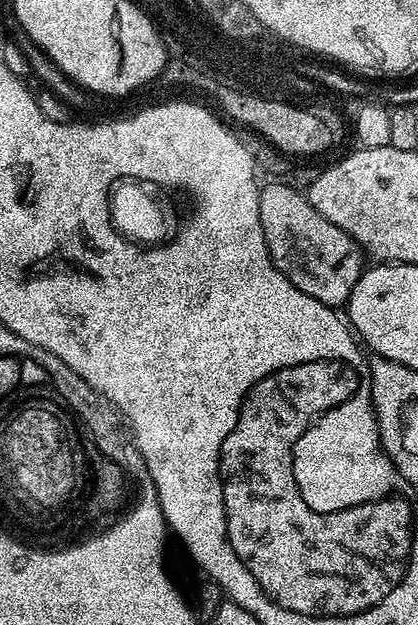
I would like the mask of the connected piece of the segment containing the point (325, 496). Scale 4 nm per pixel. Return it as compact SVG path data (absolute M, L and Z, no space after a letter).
M371 389L359 391L357 397L353 397L349 403L339 405L335 409L329 409L327 415L319 415L315 423L309 427L307 435L299 443L297 449L297 479L299 487L305 495L305 499L321 511L337 509L343 505L351 505L363 499L371 499L387 491L395 485L397 477L393 473L393 461L383 451L379 441L379 426L375 420L375 412L371 406Z

